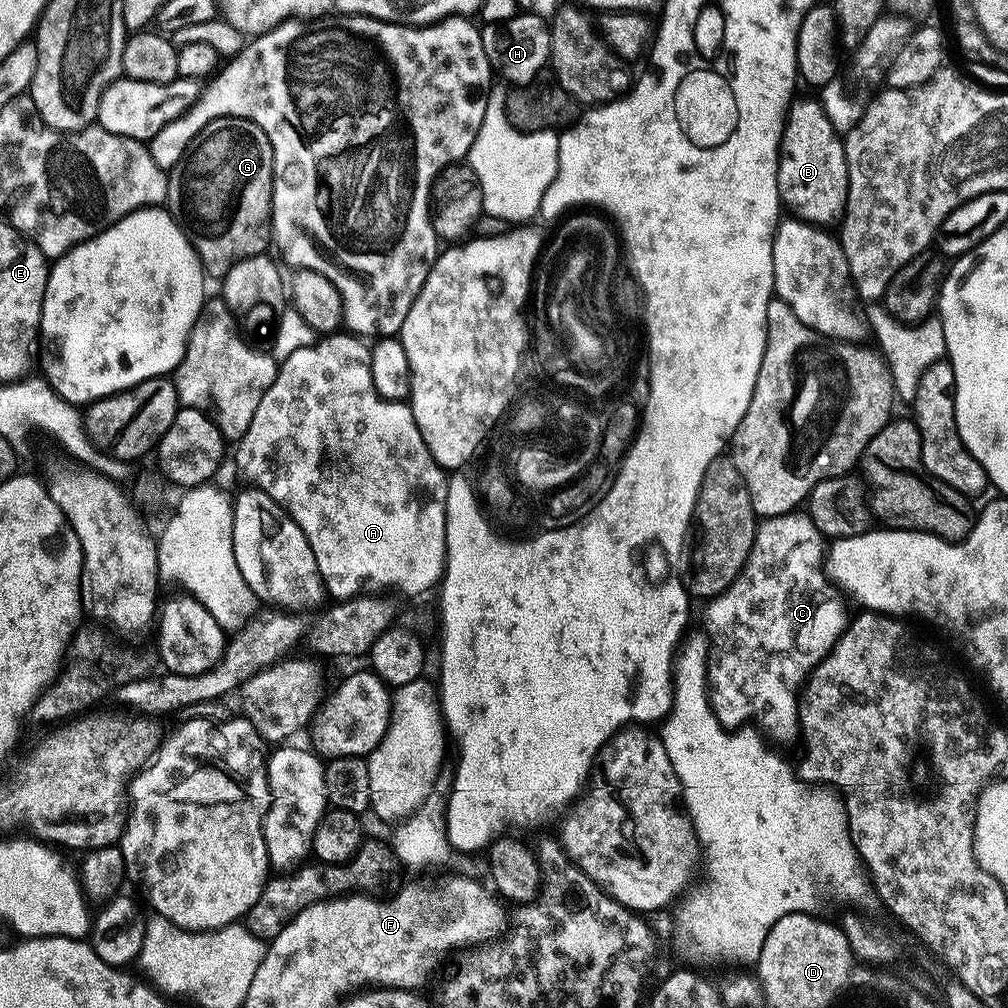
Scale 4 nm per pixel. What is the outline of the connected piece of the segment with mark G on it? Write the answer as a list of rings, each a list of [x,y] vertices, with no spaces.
[[[214,118],[212,122],[206,122],[202,130],[193,138],[192,144],[186,149],[184,156],[168,172],[168,198],[166,207],[172,213],[181,230],[186,234],[186,238],[192,243],[201,266],[204,267],[205,277],[216,279],[216,282],[223,281],[224,275],[238,262],[242,262],[251,256],[261,255],[265,251],[264,247],[270,244],[270,215],[272,204],[272,147],[266,138],[266,134],[254,122],[244,118]]]

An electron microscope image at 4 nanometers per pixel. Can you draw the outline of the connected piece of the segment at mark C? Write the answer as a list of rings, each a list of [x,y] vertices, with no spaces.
[[[797,510],[787,512],[781,516],[769,516],[759,521],[756,529],[756,542],[750,550],[748,561],[744,564],[744,569],[740,572],[740,577],[727,590],[718,596],[711,597],[707,601],[708,613],[704,616],[705,622],[708,623],[706,636],[710,641],[711,647],[714,649],[714,655],[711,657],[708,670],[710,699],[716,717],[720,719],[721,724],[725,728],[735,730],[747,725],[749,722],[755,722],[769,737],[772,735],[774,739],[781,740],[784,744],[788,744],[791,740],[795,741],[797,739],[798,693],[803,688],[804,681],[807,680],[809,672],[818,666],[818,662],[822,662],[822,658],[826,658],[828,651],[836,645],[838,638],[844,633],[845,628],[850,623],[849,613],[844,613],[843,599],[845,600],[845,597],[842,595],[840,589],[831,583],[829,577],[826,575],[826,537],[823,532],[818,530],[818,526],[814,526],[811,516],[805,514],[803,511]]]

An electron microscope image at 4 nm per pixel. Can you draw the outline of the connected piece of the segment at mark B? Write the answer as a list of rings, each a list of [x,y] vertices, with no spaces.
[[[796,98],[788,106],[780,139],[778,190],[781,205],[787,211],[789,208],[795,219],[817,226],[832,226],[843,217],[848,193],[844,142],[841,133],[830,124],[819,99]]]

